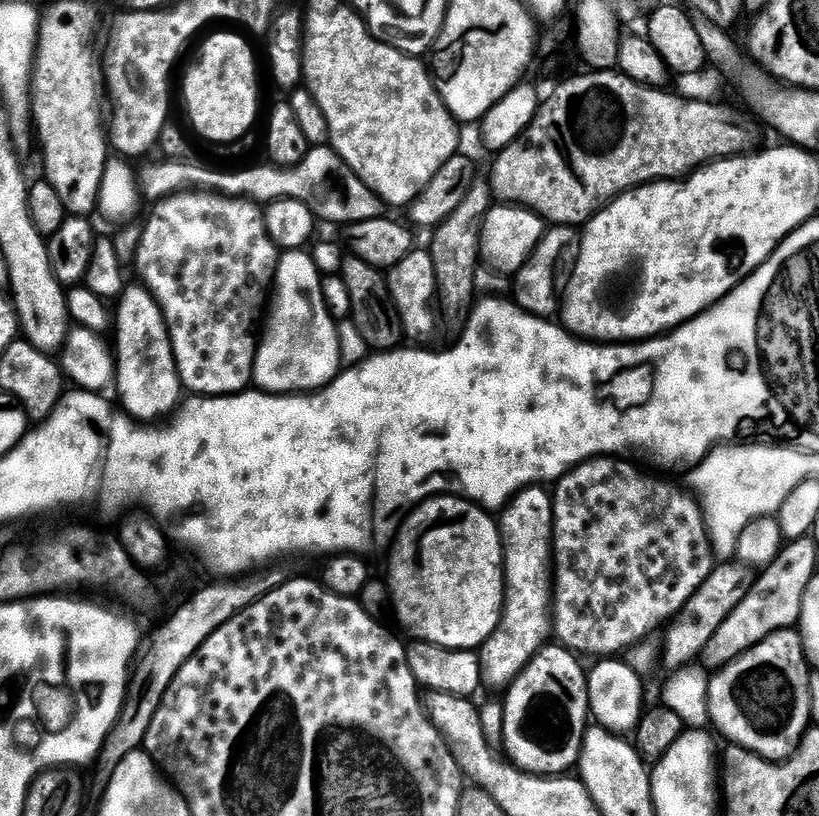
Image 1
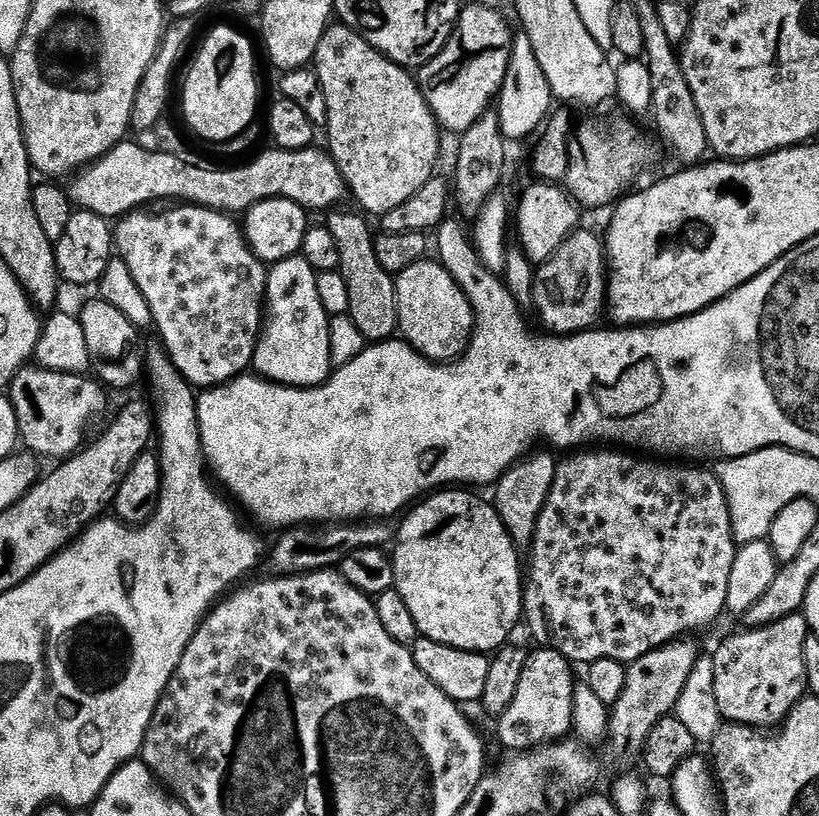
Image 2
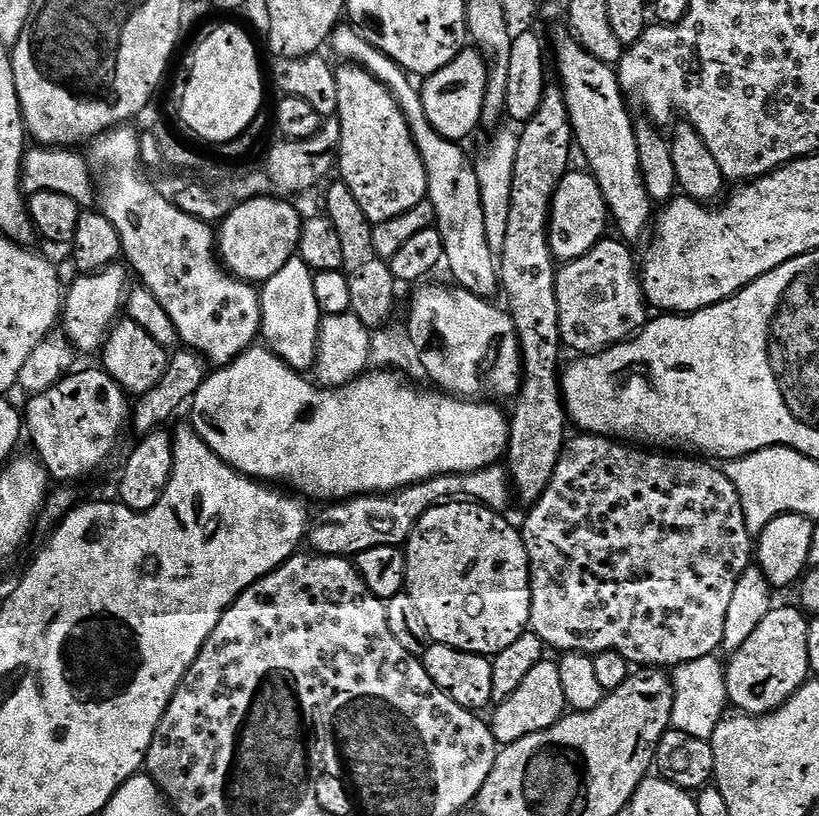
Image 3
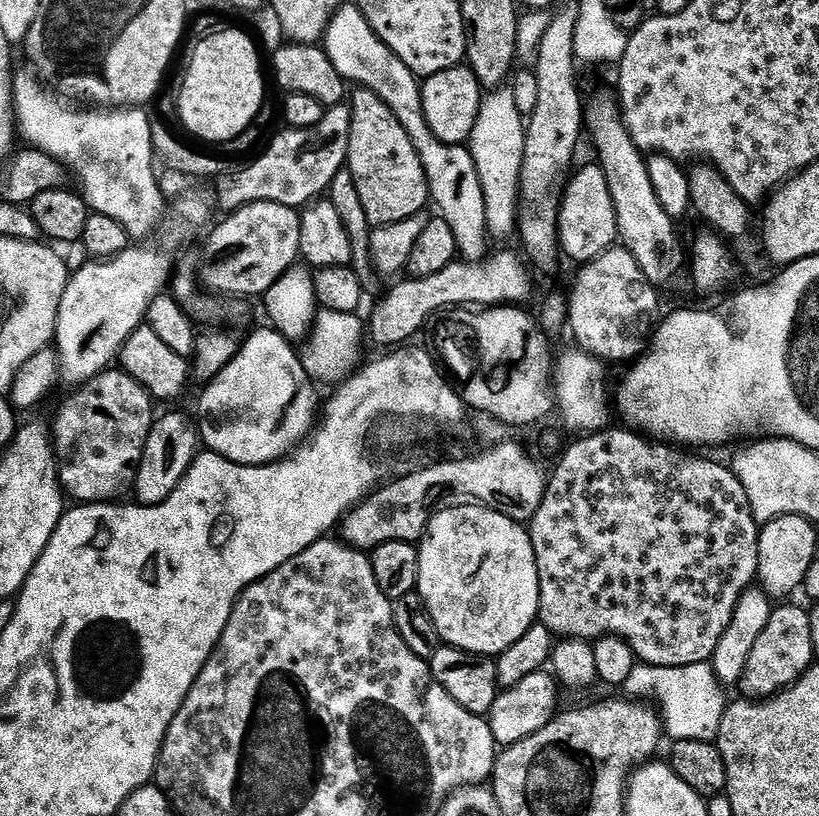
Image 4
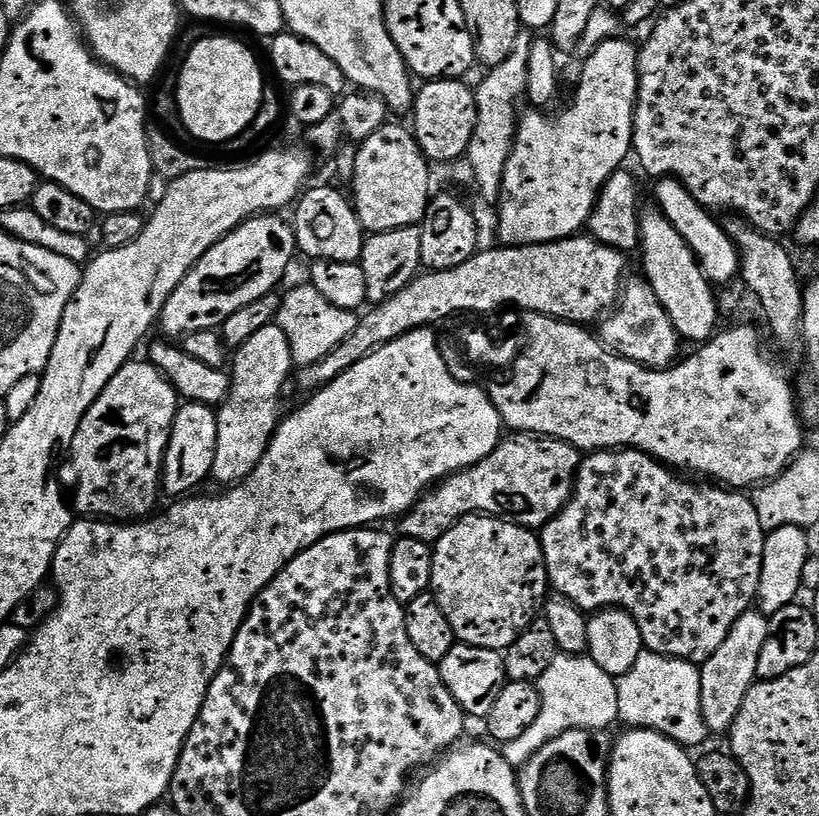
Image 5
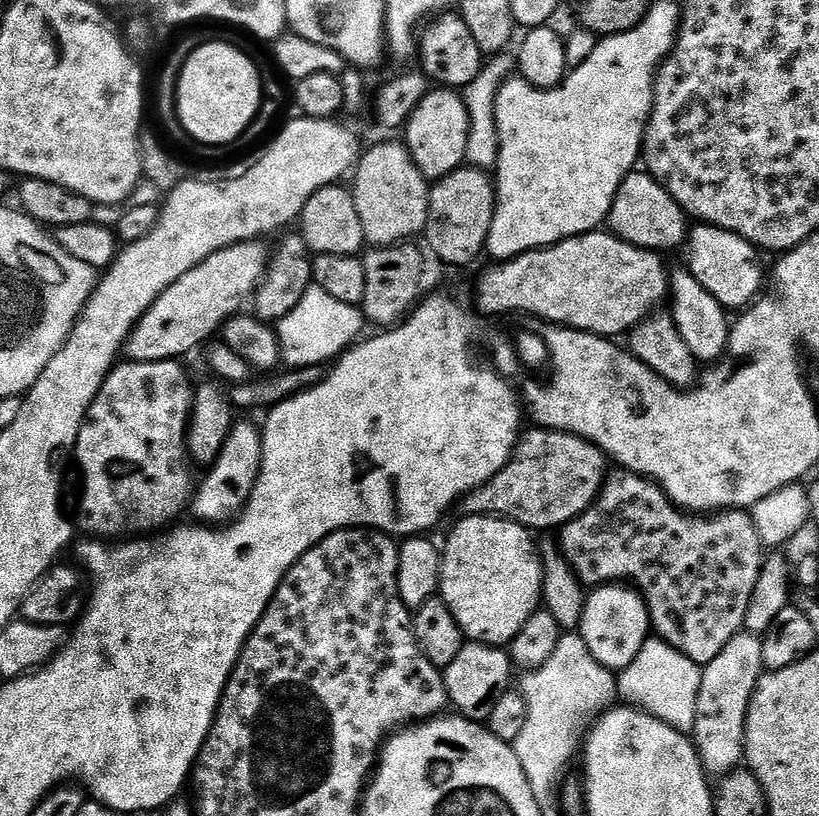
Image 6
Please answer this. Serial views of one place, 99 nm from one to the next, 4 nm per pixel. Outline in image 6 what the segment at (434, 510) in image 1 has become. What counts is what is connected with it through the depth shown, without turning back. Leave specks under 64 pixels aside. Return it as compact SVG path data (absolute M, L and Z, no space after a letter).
M465 515L463 519L453 526L448 541L442 544L438 596L469 641L507 646L516 637L518 630L526 626L526 618L537 612L542 604L544 565L540 563L537 541L532 541L533 533L529 529L502 516Z

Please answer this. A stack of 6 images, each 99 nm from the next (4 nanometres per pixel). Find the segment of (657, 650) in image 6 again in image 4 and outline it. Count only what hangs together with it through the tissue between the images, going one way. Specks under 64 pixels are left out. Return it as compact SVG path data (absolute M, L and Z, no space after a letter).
M639 663L630 672L630 677L622 685L627 697L634 700L655 697L660 704L660 717L665 733L672 736L673 741L715 741L727 708L727 699L724 700L723 687L717 679L715 669L709 663L695 663L694 666L684 667L654 667L652 664Z

